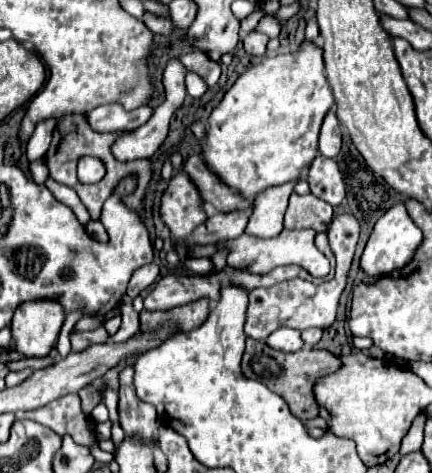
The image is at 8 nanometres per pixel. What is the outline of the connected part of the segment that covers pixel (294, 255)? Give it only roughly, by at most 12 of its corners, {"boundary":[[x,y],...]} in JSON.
{"boundary":[[282,230],[262,240],[228,240],[228,266],[266,274],[298,264],[314,278],[330,272],[316,232]]}

